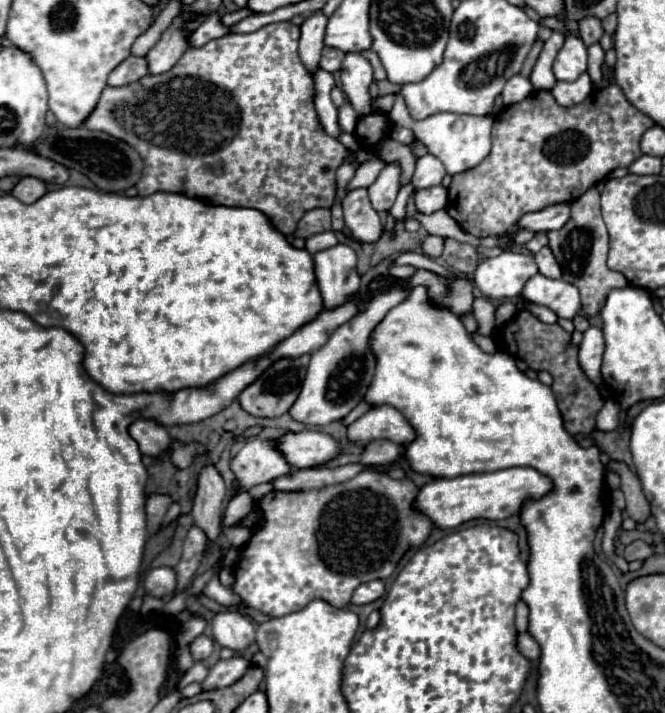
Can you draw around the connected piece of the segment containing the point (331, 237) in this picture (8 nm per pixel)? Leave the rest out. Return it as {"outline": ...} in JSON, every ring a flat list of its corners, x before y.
{"outline":[[320,232,320,234,314,234,306,240,306,250,310,254,316,254,322,250,326,250,338,243,336,234,334,232]]}

